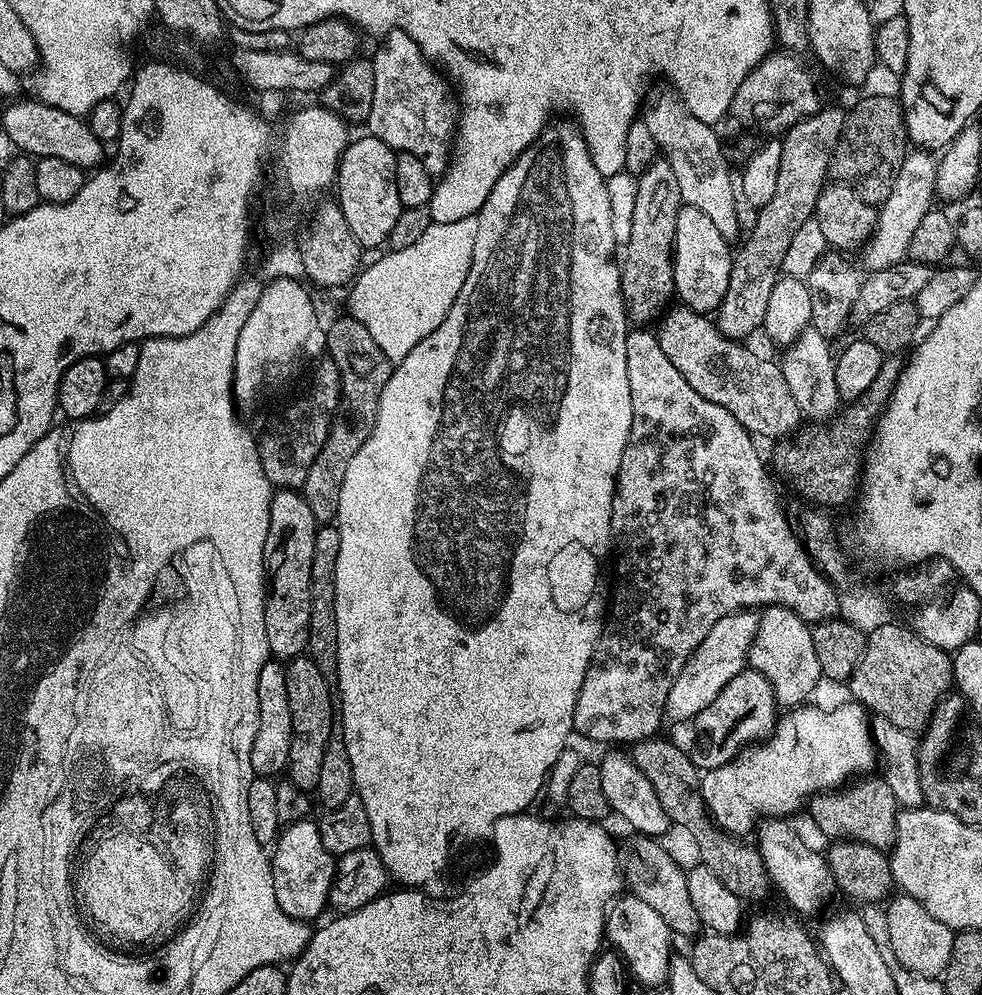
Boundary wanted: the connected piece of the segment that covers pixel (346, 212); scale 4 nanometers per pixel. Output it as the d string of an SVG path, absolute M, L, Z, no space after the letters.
M363 135L357 140L355 137L344 149L334 181L334 196L342 210L342 218L346 218L346 226L350 226L361 249L368 250L387 241L402 205L398 198L398 182L394 178L397 153L378 137Z

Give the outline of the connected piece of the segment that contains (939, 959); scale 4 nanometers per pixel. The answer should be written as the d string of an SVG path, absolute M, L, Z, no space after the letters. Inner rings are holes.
M903 894L893 895L887 901L884 913L888 945L892 947L891 959L915 976L943 977L950 962L950 950L954 950L956 932L953 928L938 922L938 918L934 918L934 914L930 914L930 910L922 906L922 902Z

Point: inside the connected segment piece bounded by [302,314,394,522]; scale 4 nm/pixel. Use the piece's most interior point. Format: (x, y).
(364, 369)

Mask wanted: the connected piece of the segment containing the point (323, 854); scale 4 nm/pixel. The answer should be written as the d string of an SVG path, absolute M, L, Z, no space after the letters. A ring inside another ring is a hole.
M305 818L289 823L287 827L280 832L284 840L280 840L276 853L270 856L272 865L272 891L270 895L278 902L278 906L283 912L295 920L312 922L312 919L319 914L323 908L329 907L328 895L332 879L336 873L336 860L322 846L320 837L320 825L315 819Z

